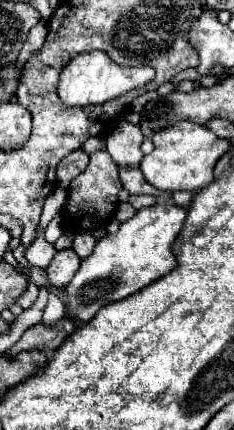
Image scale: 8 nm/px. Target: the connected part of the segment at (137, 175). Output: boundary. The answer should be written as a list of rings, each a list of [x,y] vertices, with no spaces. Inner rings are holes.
[[[119,166],[119,178],[121,184],[129,190],[129,194],[151,194],[151,196],[171,196],[169,192],[159,192],[157,188],[153,188],[139,166],[129,168],[129,166]]]

